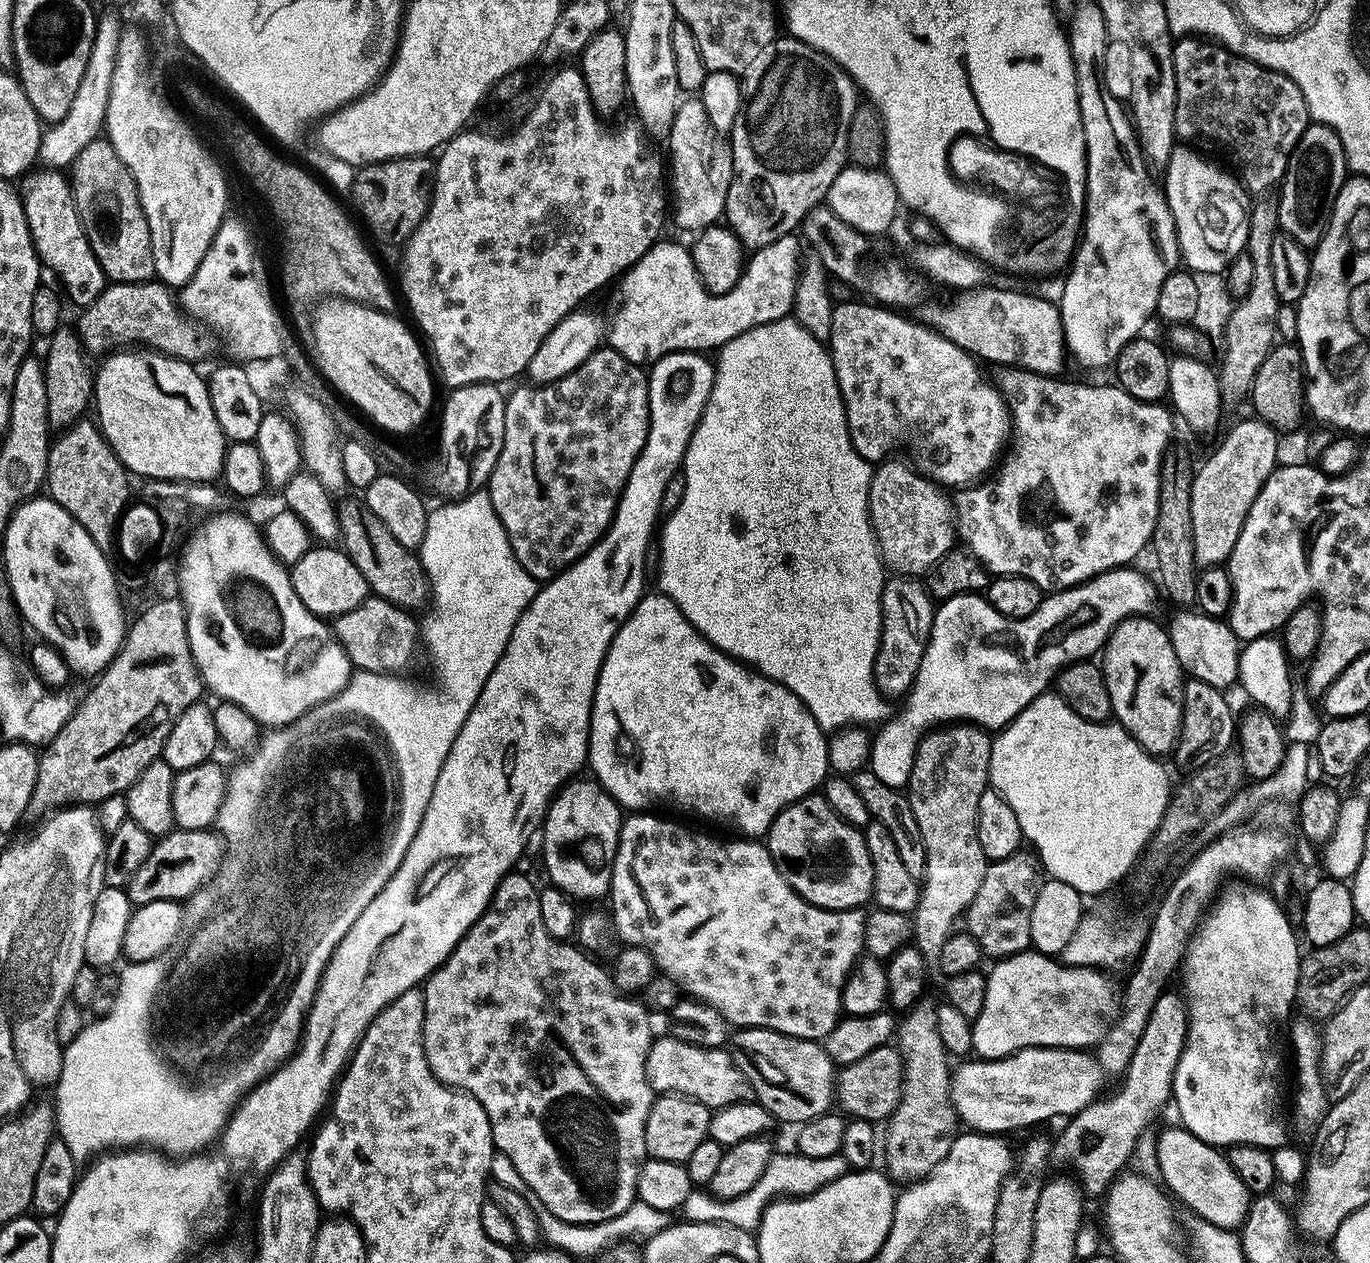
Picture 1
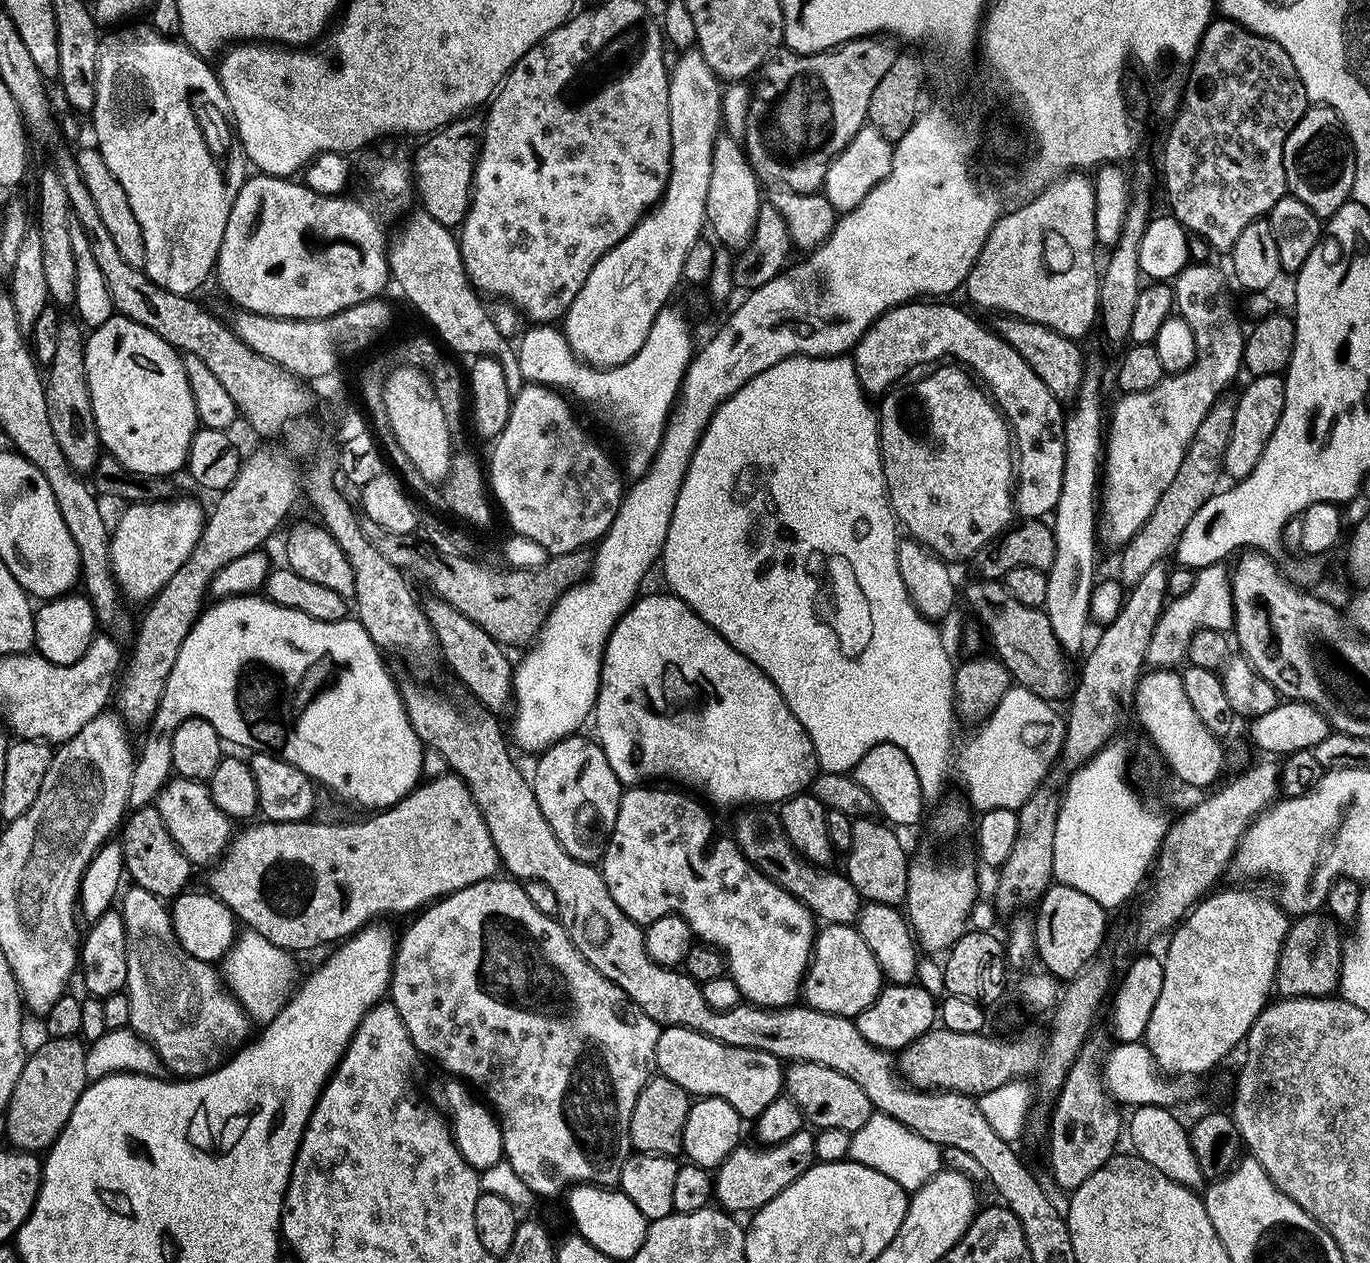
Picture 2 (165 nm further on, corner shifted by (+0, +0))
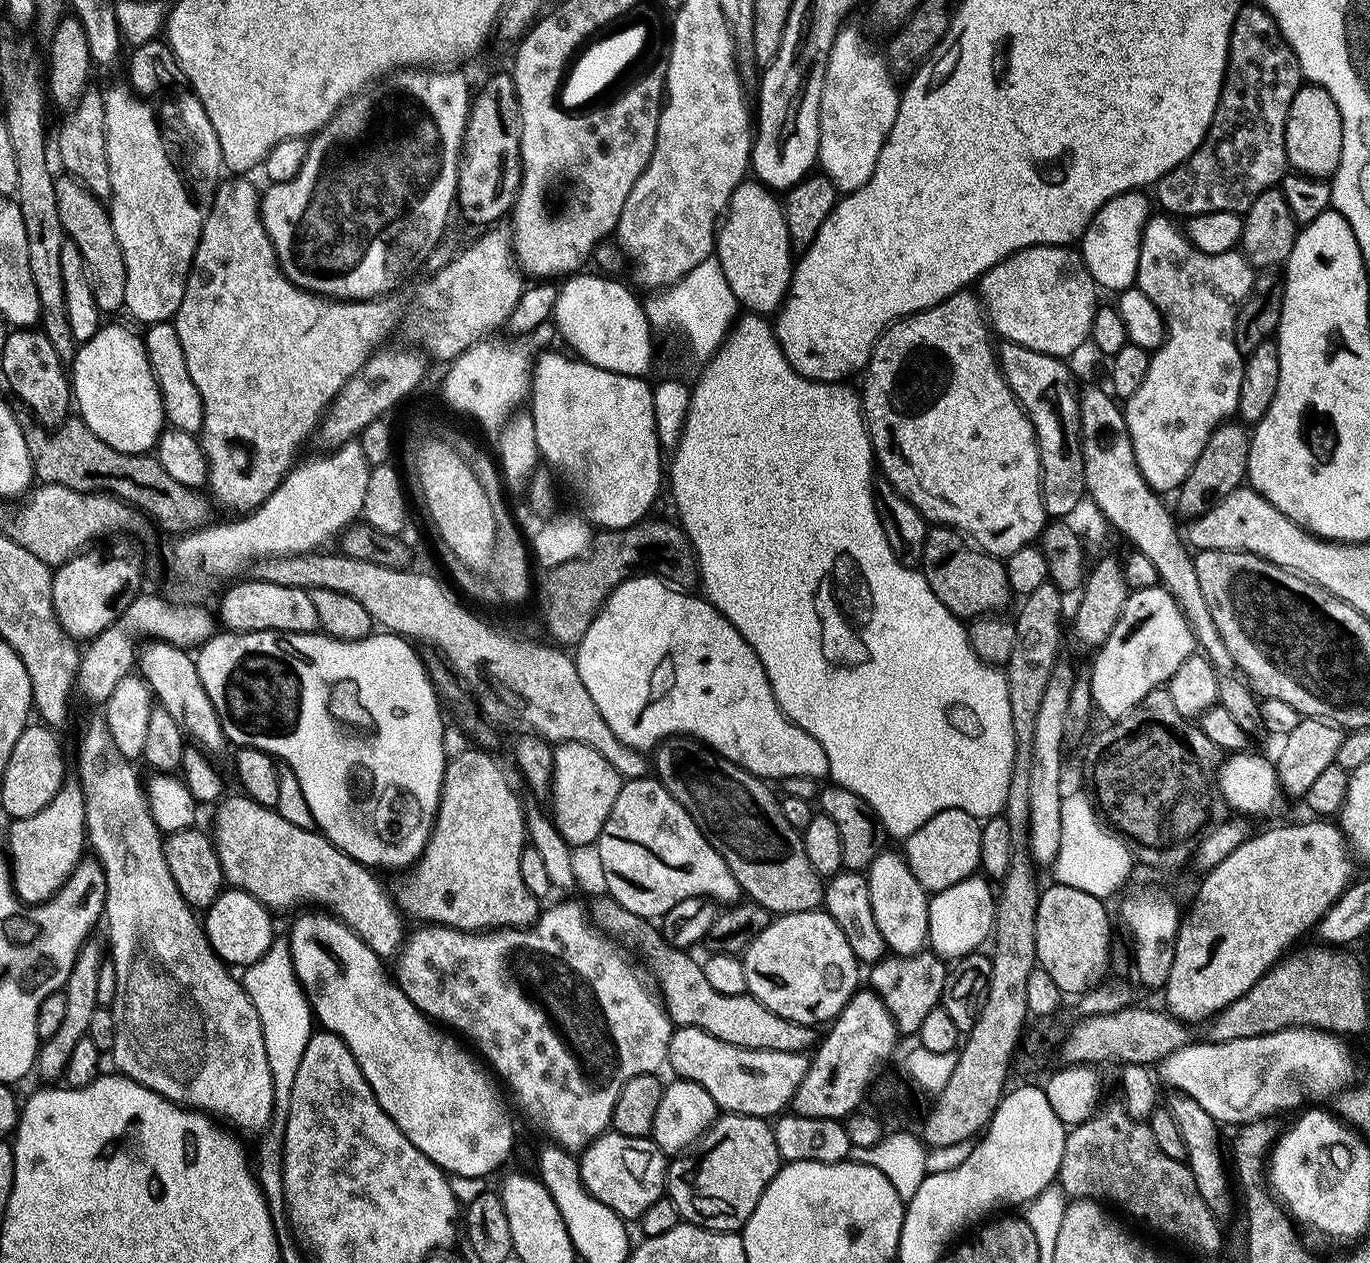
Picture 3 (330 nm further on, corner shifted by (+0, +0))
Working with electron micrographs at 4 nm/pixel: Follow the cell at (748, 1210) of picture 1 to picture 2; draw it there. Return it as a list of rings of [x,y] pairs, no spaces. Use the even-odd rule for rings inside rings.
[[[873,1111],[866,1126],[851,1133],[851,1137],[852,1141],[848,1147],[851,1163],[873,1168],[894,1178],[894,1182],[898,1182],[898,1186],[902,1186],[909,1194],[917,1192],[923,1184],[930,1182],[930,1178],[934,1178],[937,1172],[941,1171],[941,1145],[922,1138],[917,1132],[902,1126],[902,1122],[890,1118],[884,1112]]]

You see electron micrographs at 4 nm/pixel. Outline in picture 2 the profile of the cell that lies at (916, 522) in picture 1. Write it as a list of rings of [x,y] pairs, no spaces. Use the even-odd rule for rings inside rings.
[[[944,362],[933,367],[929,376],[916,380],[913,384],[904,382],[895,390],[883,393],[878,404],[878,419],[880,422],[880,457],[884,467],[884,486],[888,502],[892,506],[892,514],[902,525],[911,539],[935,552],[941,560],[964,560],[975,557],[979,548],[987,548],[1013,523],[1014,517],[1014,445],[1008,431],[1008,424],[999,408],[992,403],[987,391],[961,365],[955,362]]]

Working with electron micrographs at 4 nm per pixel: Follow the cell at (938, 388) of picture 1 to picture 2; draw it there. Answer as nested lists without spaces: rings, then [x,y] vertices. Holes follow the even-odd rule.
[[[948,302],[899,304],[870,325],[850,353],[861,388],[876,398],[899,385],[907,377],[904,375],[919,364],[932,366],[949,360],[963,366],[983,385],[1008,424],[1014,445],[1015,511],[1029,520],[1055,513],[1064,469],[1061,401],[1046,390],[1046,382],[1026,366],[1026,358],[1005,340],[954,305],[944,303]]]

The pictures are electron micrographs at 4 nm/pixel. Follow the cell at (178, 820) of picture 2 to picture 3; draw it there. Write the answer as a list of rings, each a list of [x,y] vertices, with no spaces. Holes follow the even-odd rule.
[[[243,794],[230,796],[215,809],[217,810],[216,829],[211,829],[210,835],[216,845],[218,862],[222,866],[224,879],[231,887],[241,888],[273,913],[288,907],[299,909],[304,906],[299,904],[313,900],[316,903],[313,905],[327,909],[378,957],[392,958],[399,953],[406,939],[406,931],[404,932],[406,920],[395,899],[380,885],[380,880],[376,877],[379,875],[373,869],[349,858],[341,848],[329,842],[323,832],[294,826],[286,822],[286,818],[282,818],[282,814],[278,814],[275,808],[262,806]]]

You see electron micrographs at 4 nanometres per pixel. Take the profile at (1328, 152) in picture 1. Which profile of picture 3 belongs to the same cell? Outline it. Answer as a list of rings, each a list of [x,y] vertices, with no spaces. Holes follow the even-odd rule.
[[[1301,83],[1298,94],[1294,94],[1294,102],[1290,102],[1290,114],[1286,118],[1286,154],[1288,166],[1293,173],[1302,176],[1313,176],[1319,180],[1328,180],[1336,175],[1342,158],[1342,114],[1338,114],[1338,106],[1334,98],[1322,86]]]

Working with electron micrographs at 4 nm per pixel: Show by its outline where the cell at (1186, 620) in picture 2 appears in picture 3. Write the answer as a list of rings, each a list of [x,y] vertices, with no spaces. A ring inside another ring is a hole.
[[[1157,586],[1129,591],[1128,601],[1114,630],[1110,630],[1104,643],[1095,649],[1096,656],[1093,662],[1090,662],[1091,696],[1095,711],[1101,712],[1106,718],[1105,721],[1121,720],[1130,710],[1137,708],[1150,690],[1165,687],[1174,670],[1178,670],[1178,666],[1188,656],[1193,655],[1197,648],[1196,635],[1192,633],[1179,602],[1168,593],[1167,588]]]

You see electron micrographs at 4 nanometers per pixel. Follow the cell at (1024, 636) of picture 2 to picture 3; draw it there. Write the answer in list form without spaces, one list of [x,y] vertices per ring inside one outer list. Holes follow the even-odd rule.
[[[929,527],[924,543],[922,571],[938,602],[942,602],[946,610],[961,618],[1003,613],[1008,599],[1013,599],[1014,596],[1006,578],[1004,560],[991,556],[989,552],[982,552],[975,546],[969,546],[965,537],[954,528]]]

